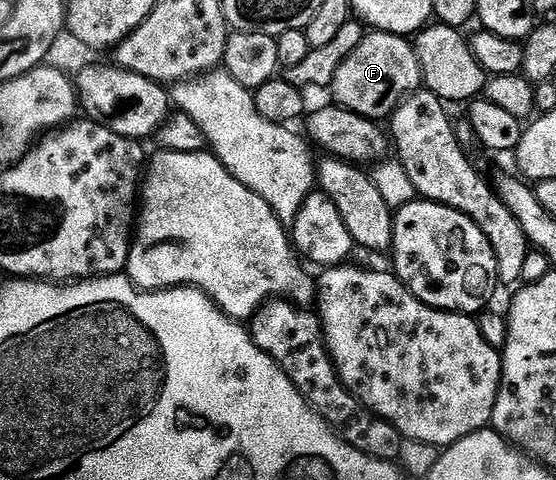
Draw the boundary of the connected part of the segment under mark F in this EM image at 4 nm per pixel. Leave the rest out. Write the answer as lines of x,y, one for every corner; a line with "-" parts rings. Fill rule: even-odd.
372,30
364,34
361,45
345,57
337,69
329,88
335,94
334,102
366,119
386,120
397,110
400,103
414,91
420,90
423,70
410,38
388,31

